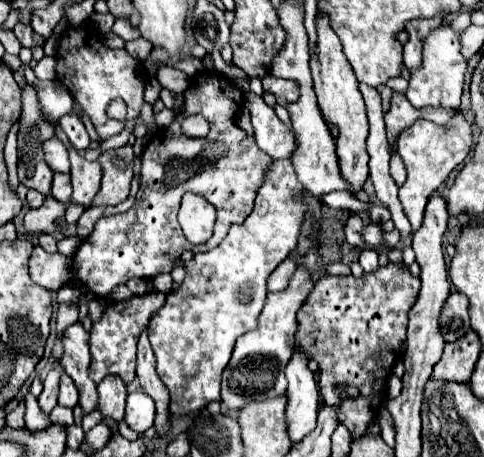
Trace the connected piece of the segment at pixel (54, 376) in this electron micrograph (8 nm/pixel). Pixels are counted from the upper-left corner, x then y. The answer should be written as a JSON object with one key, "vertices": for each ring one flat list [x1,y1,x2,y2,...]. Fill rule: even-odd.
{"vertices":[[56,366,54,370,48,372,48,376,46,376,46,380,44,380,44,390,42,390,42,394,38,396,38,406,40,406,40,410,46,412,46,414,50,414,50,410,58,404,58,378,60,378,62,374,64,374,62,368]]}

